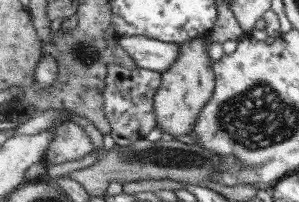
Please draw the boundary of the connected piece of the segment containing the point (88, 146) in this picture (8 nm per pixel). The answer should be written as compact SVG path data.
M65 121L55 130L55 139L49 143L43 163L46 161L49 165L54 165L75 161L93 151L95 151L95 145L85 126L77 122Z

